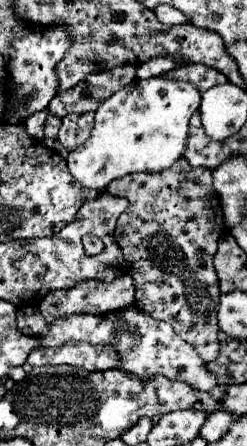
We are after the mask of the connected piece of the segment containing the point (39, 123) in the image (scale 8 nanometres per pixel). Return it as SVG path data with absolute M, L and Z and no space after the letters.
M40 111L38 115L32 115L32 117L28 117L28 119L24 121L24 127L26 127L28 135L32 135L34 139L42 139L42 137L44 137L42 131L44 131L46 115L48 115L48 111Z

